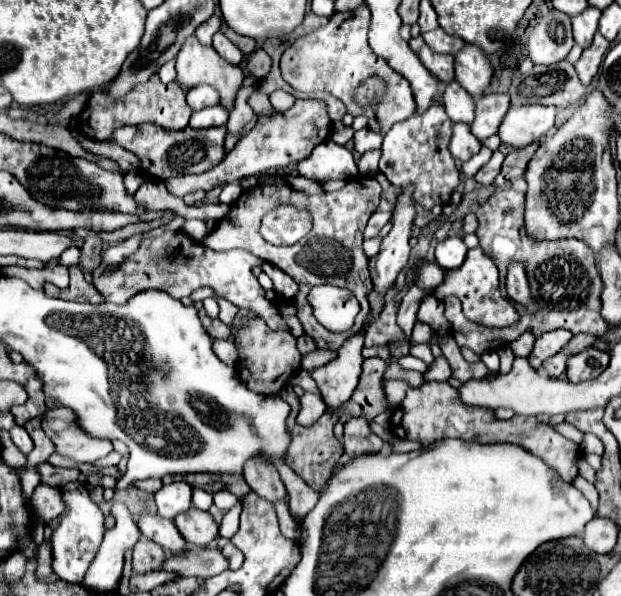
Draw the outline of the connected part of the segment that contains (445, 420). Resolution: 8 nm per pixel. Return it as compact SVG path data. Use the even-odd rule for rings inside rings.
M428 381L418 389L408 389L408 395L400 405L400 409L402 409L400 425L406 431L406 439L418 441L422 443L422 447L428 447L448 437L458 437L474 443L516 443L516 445L524 445L530 453L544 457L544 461L550 463L564 481L572 483L578 475L576 459L580 455L580 447L574 441L566 439L550 425L540 423L536 417L514 415L508 421L500 421L500 419L494 419L494 411L490 409L462 405L458 401L458 391L452 389L446 381L444 383Z

